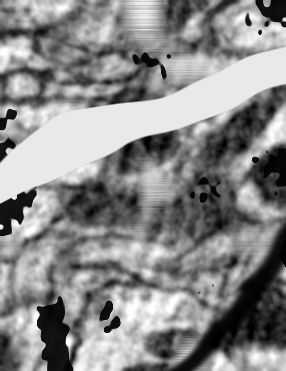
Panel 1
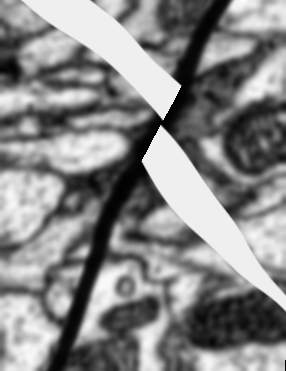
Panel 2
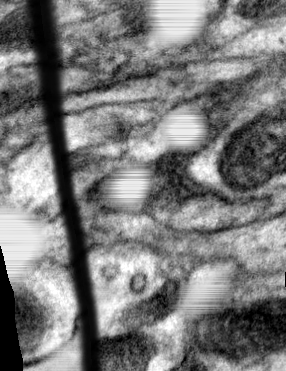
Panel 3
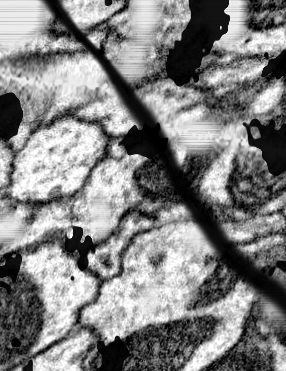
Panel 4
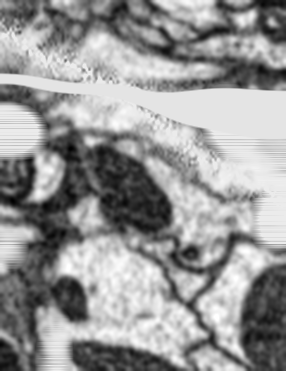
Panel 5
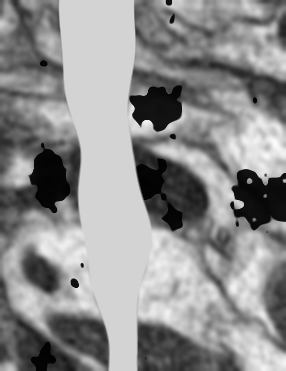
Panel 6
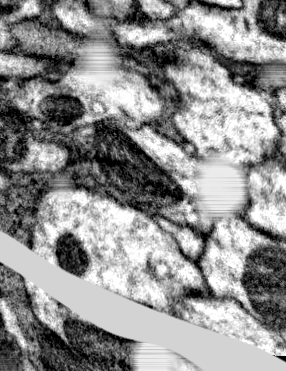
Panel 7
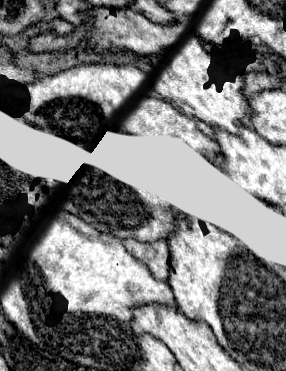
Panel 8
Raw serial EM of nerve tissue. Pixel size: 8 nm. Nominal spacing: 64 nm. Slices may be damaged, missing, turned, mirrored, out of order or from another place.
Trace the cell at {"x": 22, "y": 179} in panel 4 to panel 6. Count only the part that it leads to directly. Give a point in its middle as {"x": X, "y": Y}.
{"x": 250, "y": 145}

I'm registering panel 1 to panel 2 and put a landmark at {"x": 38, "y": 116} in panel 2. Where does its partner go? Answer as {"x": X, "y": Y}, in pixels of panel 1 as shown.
{"x": 30, "y": 75}

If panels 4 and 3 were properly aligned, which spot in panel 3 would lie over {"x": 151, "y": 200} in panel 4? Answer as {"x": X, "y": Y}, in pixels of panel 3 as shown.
{"x": 103, "y": 214}

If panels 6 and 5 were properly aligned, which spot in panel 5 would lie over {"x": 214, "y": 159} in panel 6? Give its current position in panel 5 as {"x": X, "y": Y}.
{"x": 181, "y": 171}

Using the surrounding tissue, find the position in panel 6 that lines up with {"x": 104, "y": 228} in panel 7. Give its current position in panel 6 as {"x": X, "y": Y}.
{"x": 67, "y": 247}

